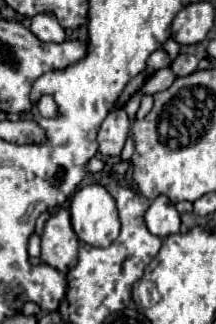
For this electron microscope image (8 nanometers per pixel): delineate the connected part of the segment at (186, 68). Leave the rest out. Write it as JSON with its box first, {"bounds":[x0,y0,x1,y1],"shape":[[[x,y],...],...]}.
{"bounds":[171,54,199,76],"shape":[[[179,54],[173,60],[171,70],[175,72],[175,76],[189,76],[191,72],[197,70],[197,64],[199,64],[199,60],[193,54]]]}

